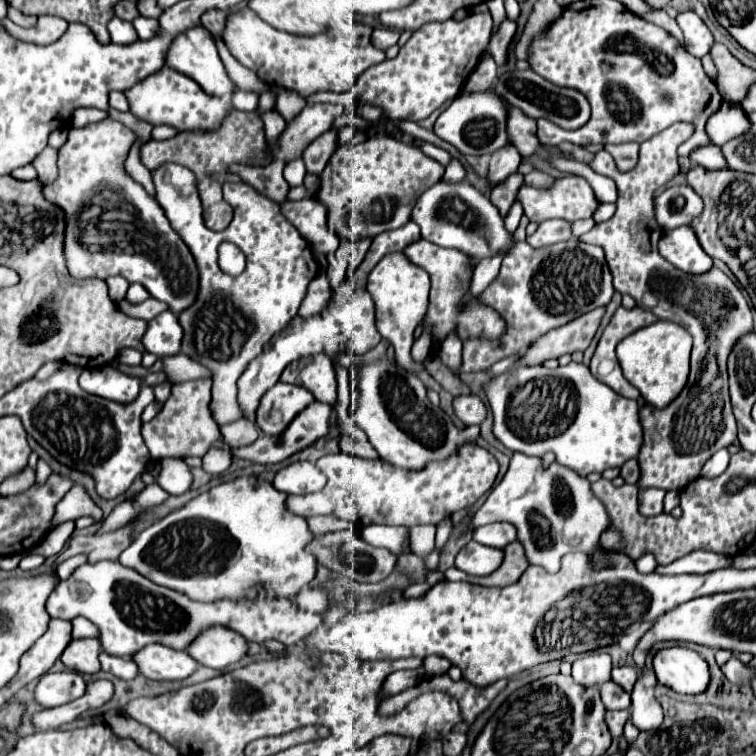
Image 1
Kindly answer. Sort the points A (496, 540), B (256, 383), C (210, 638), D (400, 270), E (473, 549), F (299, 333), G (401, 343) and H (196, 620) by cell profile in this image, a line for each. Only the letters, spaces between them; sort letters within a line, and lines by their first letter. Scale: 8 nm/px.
A
B F
C
D G
E
H

